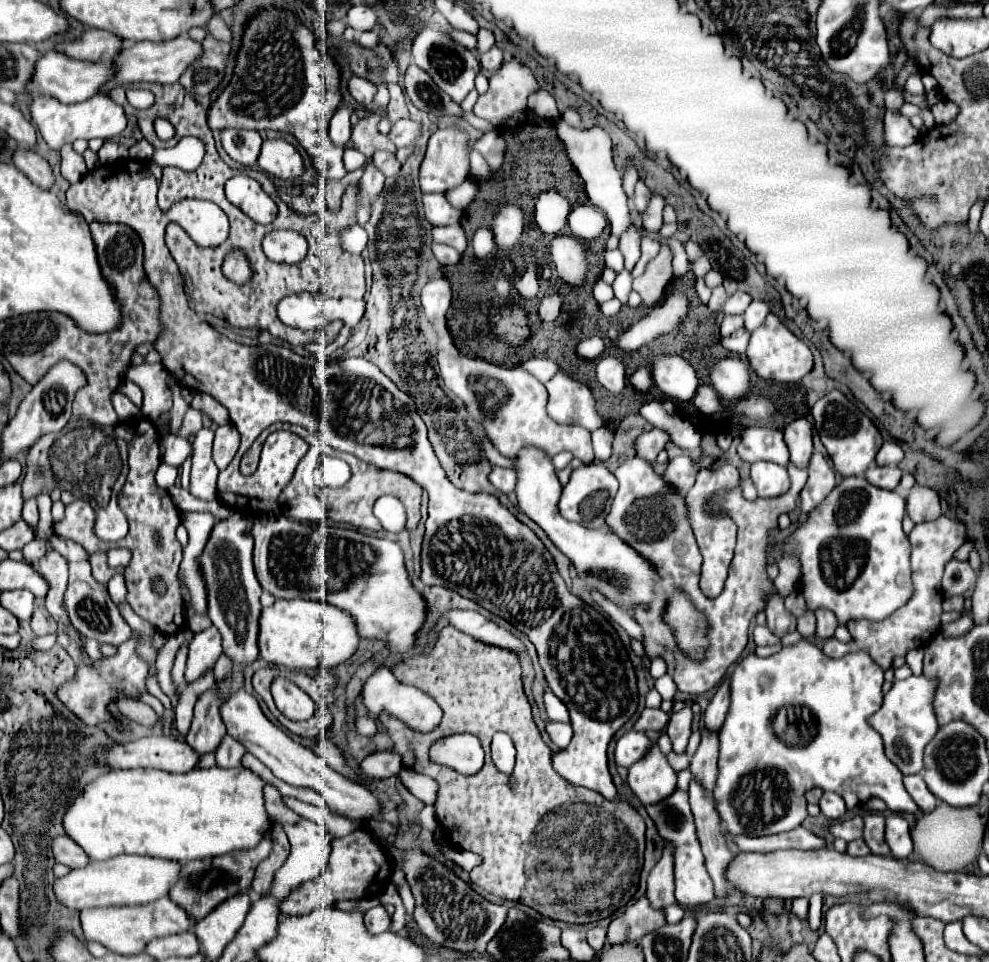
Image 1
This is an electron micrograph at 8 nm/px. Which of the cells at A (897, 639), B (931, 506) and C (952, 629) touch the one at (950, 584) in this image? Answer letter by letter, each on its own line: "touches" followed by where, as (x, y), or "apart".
A: touches (942, 577)
B: apart
C: apart

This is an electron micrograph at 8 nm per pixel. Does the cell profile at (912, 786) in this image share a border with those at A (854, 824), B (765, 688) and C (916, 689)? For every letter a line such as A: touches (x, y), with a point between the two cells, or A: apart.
A: apart
B: touches (907, 791)
C: touches (911, 774)

